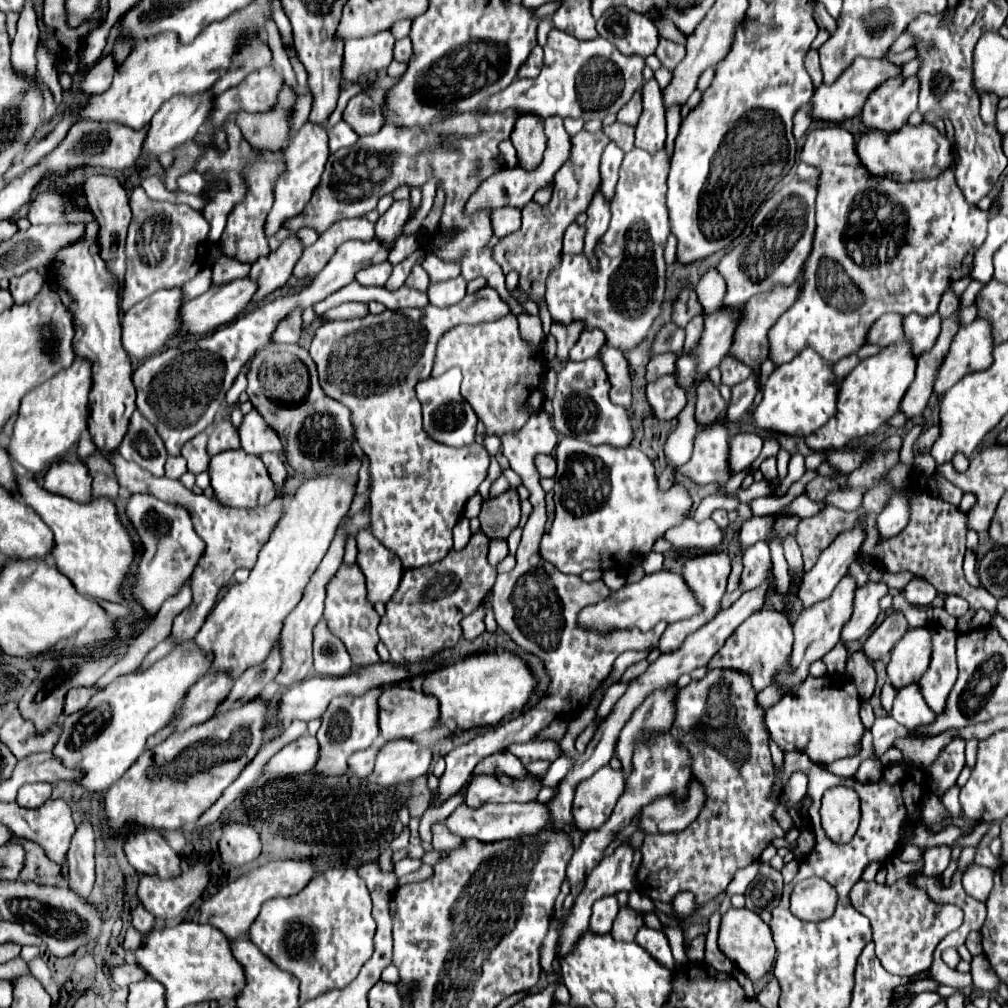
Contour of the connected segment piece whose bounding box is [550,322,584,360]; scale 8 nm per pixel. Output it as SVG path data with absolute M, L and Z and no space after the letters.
M552 322L550 334L558 342L558 358L568 360L568 350L576 344L576 338L582 334L584 324L582 322L570 322L570 326L560 326L558 322Z

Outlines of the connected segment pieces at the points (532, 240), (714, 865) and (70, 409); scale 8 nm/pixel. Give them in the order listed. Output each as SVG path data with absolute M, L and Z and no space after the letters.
M578 132L572 136L572 154L568 162L556 172L552 198L546 206L538 206L536 202L528 202L522 208L522 226L518 232L504 236L494 248L492 258L502 266L504 272L516 270L520 274L520 288L538 300L544 296L544 284L550 272L560 266L562 254L562 234L574 222L580 212L586 212L596 190L600 188L600 156L604 146L608 146L610 138L604 132Z
M710 670L702 680L692 680L686 688L682 688L676 696L676 720L672 724L672 730L670 734L676 736L678 740L682 740L682 746L688 748L690 746L690 754L692 754L692 770L694 770L694 776L698 782L702 782L704 786L704 794L708 794L706 802L704 802L704 810L700 810L696 822L692 822L686 830L682 832L674 832L674 834L648 834L644 838L644 844L642 844L642 862L640 862L640 868L636 872L636 890L644 896L648 896L650 900L656 900L656 902L672 902L672 898L678 894L678 892L692 892L694 898L696 898L696 908L702 908L706 902L710 902L712 898L716 898L720 892L726 890L726 886L730 884L732 876L736 870L740 868L746 868L748 864L756 862L760 858L760 854L764 852L764 848L774 840L774 838L784 838L786 836L786 830L780 828L778 820L774 818L774 812L776 812L776 806L778 806L778 800L776 800L776 792L774 792L774 764L772 764L772 756L770 756L770 748L768 748L768 730L764 726L764 708L758 704L756 700L756 690L752 690L752 682L748 682L748 674L744 672L738 672L738 670Z
M78 356L70 368L60 370L48 382L30 390L22 398L8 450L14 462L22 464L28 472L42 472L48 462L72 448L80 440L80 434L88 428L88 394L92 390L90 364L92 362L88 358Z

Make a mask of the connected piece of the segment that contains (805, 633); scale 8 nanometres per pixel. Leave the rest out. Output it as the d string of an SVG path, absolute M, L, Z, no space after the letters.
M846 574L838 586L834 588L834 592L824 600L824 602L816 602L816 606L806 608L800 618L794 624L794 648L792 648L792 666L790 672L780 674L776 684L784 684L784 686L798 686L804 682L804 678L808 676L808 668L812 662L820 660L828 650L832 650L838 642L840 642L840 634L842 628L846 626L848 618L852 616L852 606L854 606L854 594L856 594L856 580L854 576Z

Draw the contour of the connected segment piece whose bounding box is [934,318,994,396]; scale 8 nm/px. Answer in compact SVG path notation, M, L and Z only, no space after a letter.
M976 318L972 324L964 326L952 340L950 354L938 370L934 392L940 396L966 374L986 370L994 362L992 350L992 324L986 318Z

